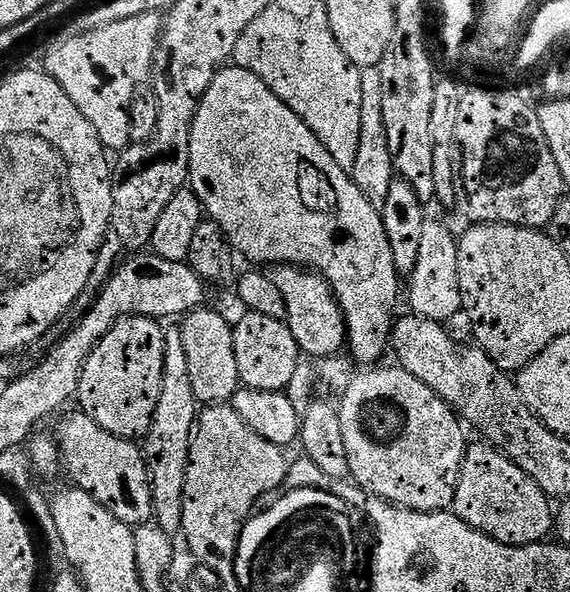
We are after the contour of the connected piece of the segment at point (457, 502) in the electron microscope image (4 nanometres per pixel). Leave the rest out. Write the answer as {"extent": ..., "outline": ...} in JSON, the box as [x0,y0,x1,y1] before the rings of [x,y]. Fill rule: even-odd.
{"extent":[451,444,554,546],"outline":[[[491,444],[469,445],[464,452],[462,468],[456,485],[456,495],[451,509],[456,517],[467,526],[473,526],[478,532],[490,536],[507,546],[529,546],[535,542],[545,541],[554,530],[554,506],[549,495],[542,492],[542,488],[522,468],[514,465],[505,454],[500,453]]]}

